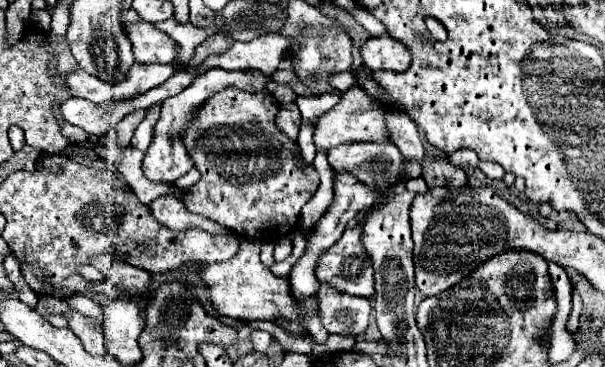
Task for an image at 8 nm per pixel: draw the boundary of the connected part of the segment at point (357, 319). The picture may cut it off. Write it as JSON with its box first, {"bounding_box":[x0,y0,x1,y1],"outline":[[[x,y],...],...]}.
{"bounding_box":[319,284,371,336],"outline":[[[321,284],[319,298],[319,318],[329,334],[341,336],[365,336],[371,302],[367,298],[339,294],[327,284]]]}

